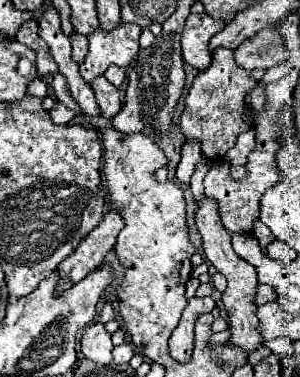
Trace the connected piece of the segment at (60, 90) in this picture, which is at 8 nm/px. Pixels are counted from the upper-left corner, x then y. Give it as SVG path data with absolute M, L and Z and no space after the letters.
M55 72L51 86L55 88L55 96L57 96L57 100L59 100L59 102L63 102L67 108L75 110L75 114L81 114L81 108L79 108L79 104L73 100L73 96L71 96L71 92L69 92L67 78L65 78L61 72Z

